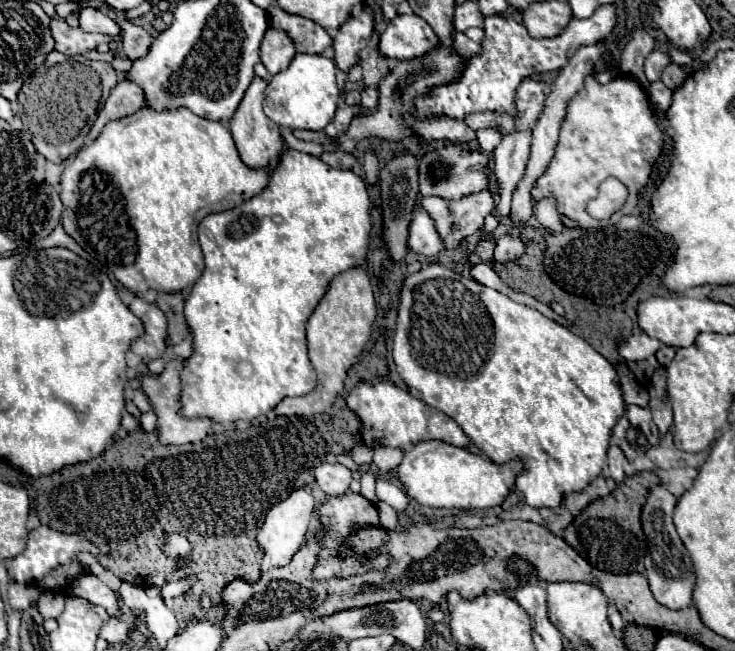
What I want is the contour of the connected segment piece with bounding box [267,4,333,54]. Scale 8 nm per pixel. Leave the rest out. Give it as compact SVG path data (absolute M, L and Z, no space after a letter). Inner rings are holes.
M271 4L267 8L267 14L269 14L269 22L273 28L279 28L291 36L291 42L295 44L297 52L321 54L325 48L333 44L333 38L327 34L327 30L315 24L313 20L287 14L277 4Z

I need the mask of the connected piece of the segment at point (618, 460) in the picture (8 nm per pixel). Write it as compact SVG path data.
M611 444L609 450L607 450L607 456L609 456L609 476L615 482L621 482L625 478L625 472L623 472L623 462L625 462L623 450L619 446Z

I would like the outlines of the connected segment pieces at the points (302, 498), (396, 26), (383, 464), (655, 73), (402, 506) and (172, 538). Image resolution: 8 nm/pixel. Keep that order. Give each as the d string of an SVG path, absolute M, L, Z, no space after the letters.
M303 488L291 492L291 496L279 504L275 504L267 516L263 526L259 528L257 534L257 544L263 550L263 554L269 556L271 566L287 566L293 558L293 554L301 548L301 544L305 542L305 534L309 528L309 520L315 512L315 500L309 492L305 492Z
M399 14L393 18L379 38L379 52L387 58L411 60L427 54L439 44L433 28L417 14Z
M377 446L375 448L375 456L373 456L373 464L381 470L381 472L391 472L399 466L399 460L403 460L403 452L397 448L387 448L387 446Z
M651 52L644 62L644 72L650 83L659 81L663 68L669 64L669 56L663 52Z
M377 480L377 496L379 496L379 500L393 506L397 512L407 512L407 508L409 508L407 494L401 488L397 488L395 484L389 484L385 480Z
M165 534L161 548L163 548L163 552L167 552L171 556L181 556L181 554L187 554L191 550L191 544L179 534Z

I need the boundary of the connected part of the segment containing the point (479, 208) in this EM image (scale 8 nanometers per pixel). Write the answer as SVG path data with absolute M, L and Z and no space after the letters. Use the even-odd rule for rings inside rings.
M481 190L459 200L423 198L421 206L435 220L445 248L457 248L465 236L481 230L485 216L495 210L495 200L489 190Z

